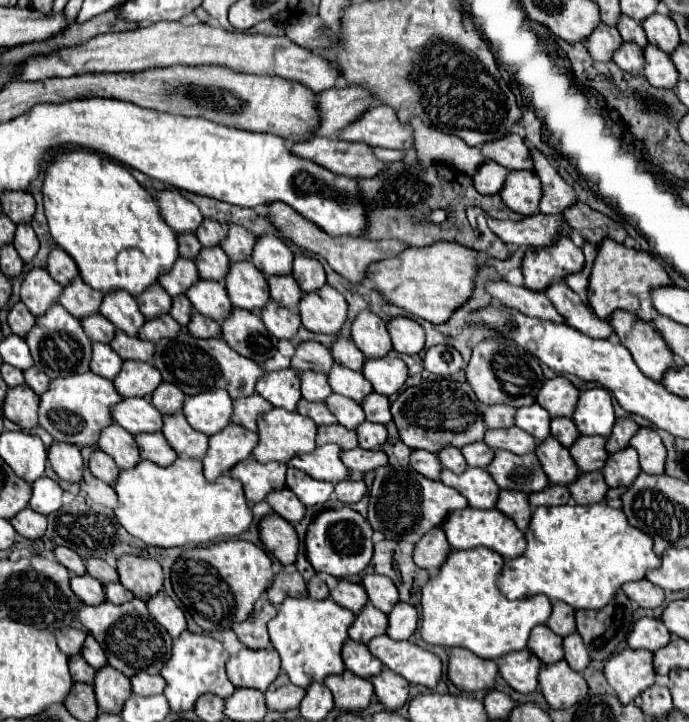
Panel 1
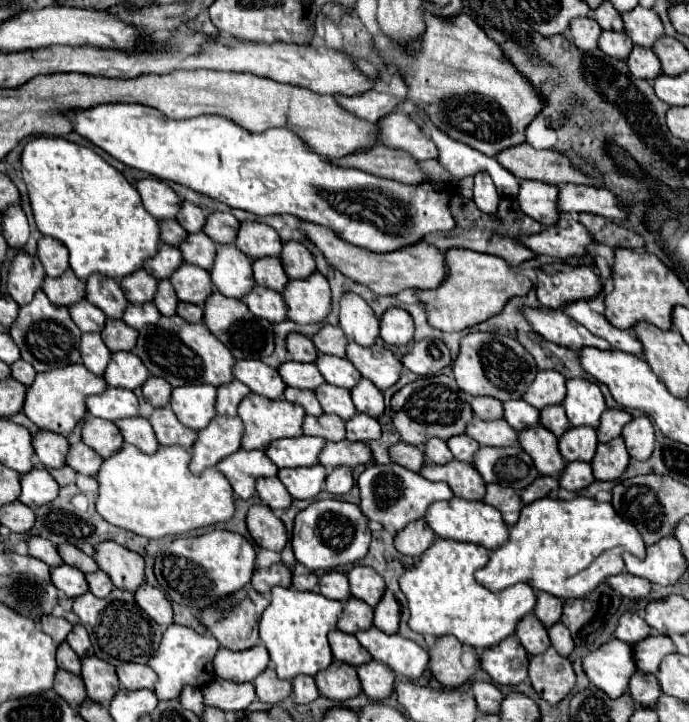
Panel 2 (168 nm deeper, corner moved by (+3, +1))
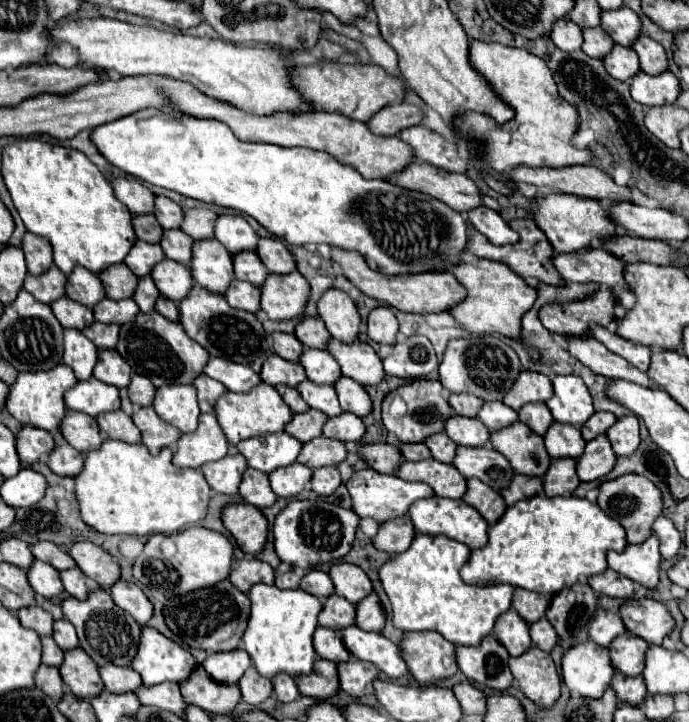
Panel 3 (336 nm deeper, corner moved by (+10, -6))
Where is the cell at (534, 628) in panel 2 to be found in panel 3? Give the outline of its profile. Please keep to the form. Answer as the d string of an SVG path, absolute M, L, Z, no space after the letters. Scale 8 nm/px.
M514 610L498 616L498 624L494 624L494 636L510 652L510 656L520 656L532 646L528 624Z

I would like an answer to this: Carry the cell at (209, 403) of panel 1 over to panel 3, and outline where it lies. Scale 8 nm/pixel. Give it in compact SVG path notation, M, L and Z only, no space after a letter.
M170 384L158 388L152 406L162 420L176 426L180 432L194 432L198 426L200 410L196 388L192 384Z

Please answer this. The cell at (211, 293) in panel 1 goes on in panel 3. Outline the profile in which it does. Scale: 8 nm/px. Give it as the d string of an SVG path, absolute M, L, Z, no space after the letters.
M160 260L152 272L150 272L150 278L154 280L158 292L174 302L180 302L182 298L188 296L194 280L192 280L192 274L190 274L190 268L174 262L174 260Z

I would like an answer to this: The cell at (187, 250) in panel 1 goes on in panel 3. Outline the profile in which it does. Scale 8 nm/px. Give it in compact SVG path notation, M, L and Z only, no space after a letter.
M152 214L146 216L132 216L132 224L134 224L134 232L138 240L144 242L160 242L162 236L162 226L156 222L156 218Z

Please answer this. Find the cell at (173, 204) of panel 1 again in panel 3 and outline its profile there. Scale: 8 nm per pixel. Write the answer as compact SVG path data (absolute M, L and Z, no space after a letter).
M116 178L112 182L114 196L132 212L132 214L152 214L154 194L136 178Z

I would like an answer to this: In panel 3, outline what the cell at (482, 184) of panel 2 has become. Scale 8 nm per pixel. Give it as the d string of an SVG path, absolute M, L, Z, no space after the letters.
M486 206L470 210L468 220L492 244L502 246L502 244L516 244L518 242L518 234L508 226L508 222L504 222L498 212L494 212L494 210L486 208Z

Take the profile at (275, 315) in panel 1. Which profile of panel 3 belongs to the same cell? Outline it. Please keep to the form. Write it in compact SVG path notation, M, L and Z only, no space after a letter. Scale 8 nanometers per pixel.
M234 278L224 296L232 308L242 308L254 314L260 310L260 290L250 282Z

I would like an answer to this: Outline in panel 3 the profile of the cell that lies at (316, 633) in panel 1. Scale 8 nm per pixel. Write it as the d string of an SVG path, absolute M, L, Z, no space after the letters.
M254 584L248 592L248 598L250 618L242 636L242 646L250 654L254 668L266 678L274 678L278 672L286 672L290 676L310 674L316 660L312 634L318 626L322 602L300 588L280 590L268 584Z

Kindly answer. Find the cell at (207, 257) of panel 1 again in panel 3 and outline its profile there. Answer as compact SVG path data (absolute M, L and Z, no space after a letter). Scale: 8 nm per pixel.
M164 230L160 246L162 246L166 258L188 266L190 264L192 242L194 240L190 240L190 236L186 236L182 230Z

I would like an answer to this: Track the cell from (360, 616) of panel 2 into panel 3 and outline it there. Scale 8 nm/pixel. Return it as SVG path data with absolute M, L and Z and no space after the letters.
M330 594L322 602L322 612L318 614L318 624L332 628L332 630L342 630L342 628L354 624L354 614L356 614L354 604L346 602L338 594Z

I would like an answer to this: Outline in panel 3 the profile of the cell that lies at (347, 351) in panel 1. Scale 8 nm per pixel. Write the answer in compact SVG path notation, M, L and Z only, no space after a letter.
M302 318L294 330L296 338L308 348L326 348L330 340L330 332L322 324L320 318Z

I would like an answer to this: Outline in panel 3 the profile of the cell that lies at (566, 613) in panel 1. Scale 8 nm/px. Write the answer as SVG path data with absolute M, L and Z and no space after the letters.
M514 588L512 608L530 624L544 616L544 612L548 608L548 602L550 602L550 596L542 596L538 592L526 592L522 588Z

